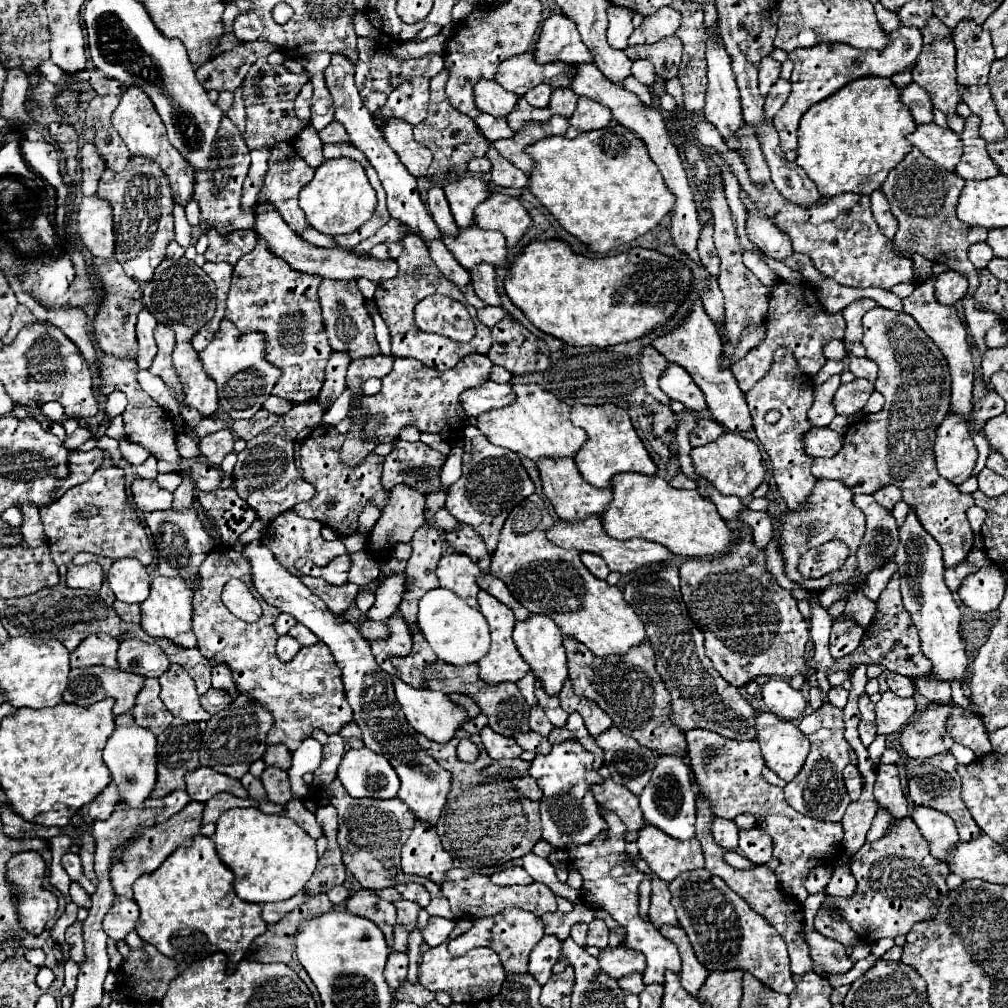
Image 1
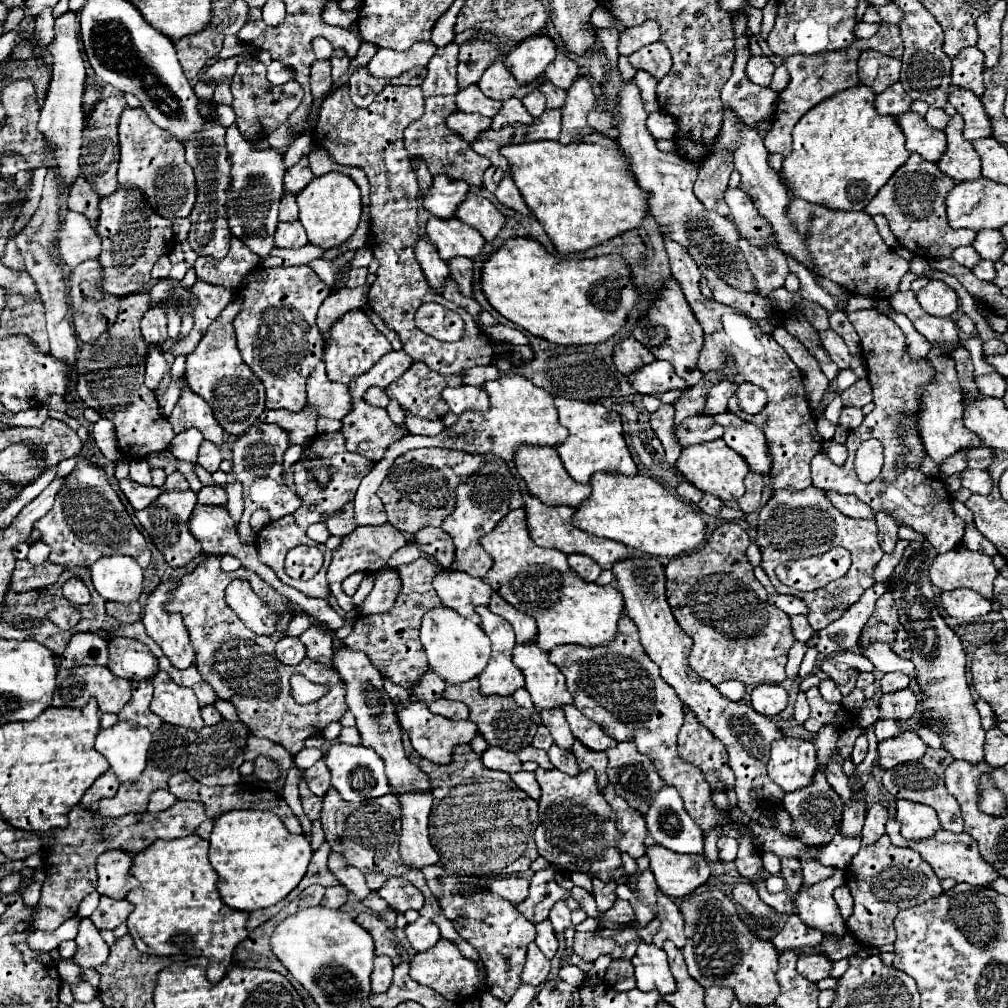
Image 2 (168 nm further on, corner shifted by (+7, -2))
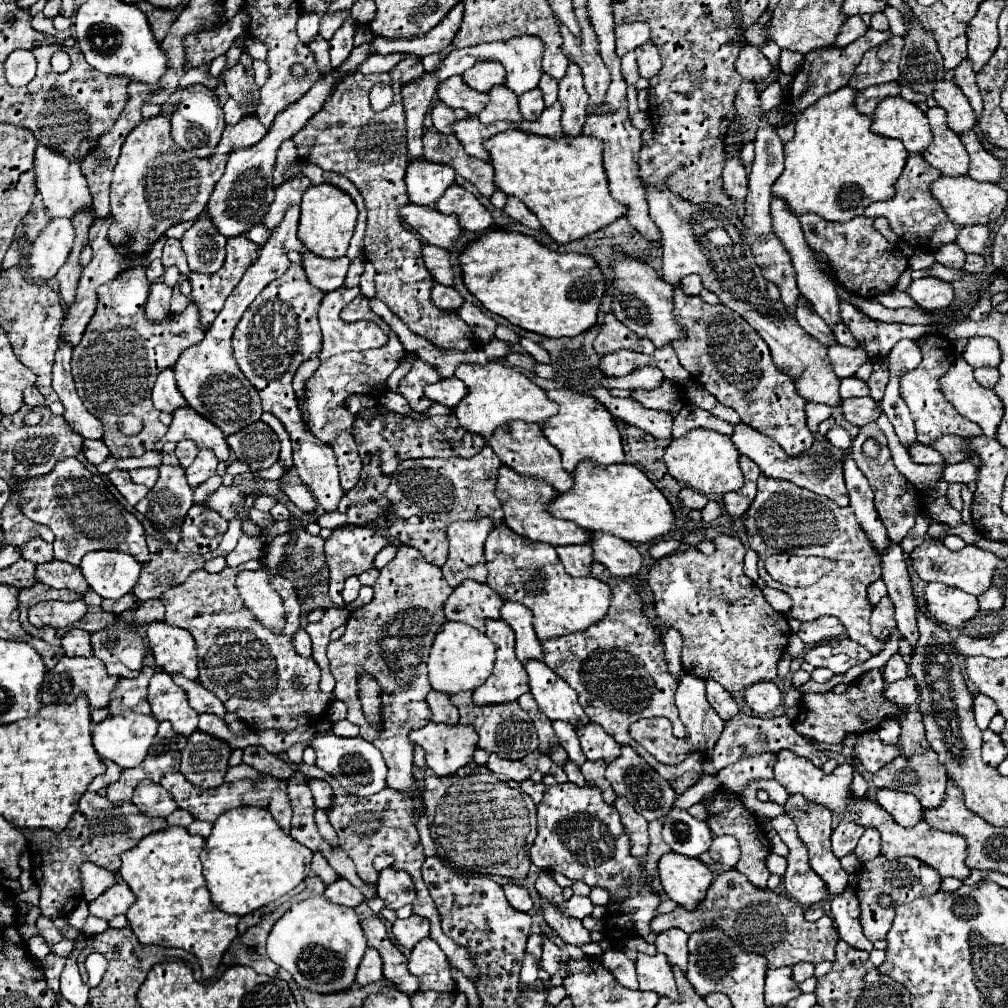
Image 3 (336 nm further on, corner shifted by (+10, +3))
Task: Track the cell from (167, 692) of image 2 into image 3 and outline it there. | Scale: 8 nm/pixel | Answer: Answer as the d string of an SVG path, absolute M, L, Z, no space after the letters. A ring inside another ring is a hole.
M165 671L155 673L149 681L149 705L157 721L171 721L173 729L181 735L189 737L197 729L197 711L189 705L187 693L173 685L171 675Z

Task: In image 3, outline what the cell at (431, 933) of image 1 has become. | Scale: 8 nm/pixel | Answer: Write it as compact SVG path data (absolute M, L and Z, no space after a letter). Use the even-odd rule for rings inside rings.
M413 913L409 919L397 919L393 923L393 935L403 947L413 949L421 939L429 937L429 925L429 919Z

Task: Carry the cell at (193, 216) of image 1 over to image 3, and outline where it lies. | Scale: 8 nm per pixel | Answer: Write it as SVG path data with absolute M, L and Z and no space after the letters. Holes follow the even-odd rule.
M180 274L179 281L177 285L173 288L173 295L170 303L170 313L173 315L183 312L190 302L190 299L188 297L185 297L180 292L180 285L185 280L185 276Z

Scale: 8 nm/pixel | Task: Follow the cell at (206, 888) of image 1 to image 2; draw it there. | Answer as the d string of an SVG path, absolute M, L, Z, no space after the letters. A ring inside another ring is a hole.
M196 834L186 836L186 838L182 838L182 840L180 840L180 838L176 838L176 840L156 840L156 842L152 842L150 846L146 846L140 854L136 854L136 862L132 862L132 876L140 882L140 884L138 884L134 890L130 890L128 896L126 896L126 900L136 906L134 912L128 916L128 932L132 934L136 946L142 948L142 944L144 944L144 946L146 946L146 952L158 954L158 956L174 956L174 954L206 956L206 958L210 960L210 964L208 964L208 980L210 980L210 982L220 982L220 978L224 978L224 974L226 974L226 970L228 970L228 966L230 966L230 958L232 958L234 948L248 936L248 932L246 932L248 914L246 914L246 912L236 912L236 910L232 910L232 908L228 908L228 906L226 906L226 910L224 910L224 902L220 900L220 894L218 894L218 890L216 890L216 874L214 874L214 870L212 870L212 866L210 866L210 862L208 862L208 840L204 840L204 838L196 836Z

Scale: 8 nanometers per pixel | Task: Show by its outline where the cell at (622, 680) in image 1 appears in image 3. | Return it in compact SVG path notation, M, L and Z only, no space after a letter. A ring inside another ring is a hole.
M619 583L617 587L613 587L613 599L623 599L623 601L617 603L615 609L611 609L603 617L603 621L599 621L599 625L593 625L593 629L587 629L585 633L573 633L573 637L557 637L553 641L545 641L543 643L545 663L577 691L579 703L593 723L599 723L619 745L633 747L665 781L671 783L671 781L679 779L679 775L683 775L685 771L695 771L697 775L703 777L705 771L701 767L703 761L699 755L691 755L679 765L665 765L665 763L659 763L637 741L631 739L629 725L635 723L635 719L639 719L639 713L645 713L645 717L667 717L673 723L673 735L675 737L685 737L685 727L681 725L681 721L677 717L677 707L673 701L675 691L677 691L677 679L667 677L667 673L665 673L665 661L661 657L661 645L657 645L657 641L653 641L653 625L641 613L643 601L641 601L639 591L631 583Z

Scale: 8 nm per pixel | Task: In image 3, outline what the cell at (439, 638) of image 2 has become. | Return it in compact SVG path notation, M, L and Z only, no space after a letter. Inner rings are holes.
M445 621L441 629L435 633L427 667L429 667L429 681L435 691L443 693L459 693L459 691L473 691L477 689L491 673L495 661L495 645L493 641L477 631L475 627L459 621Z

